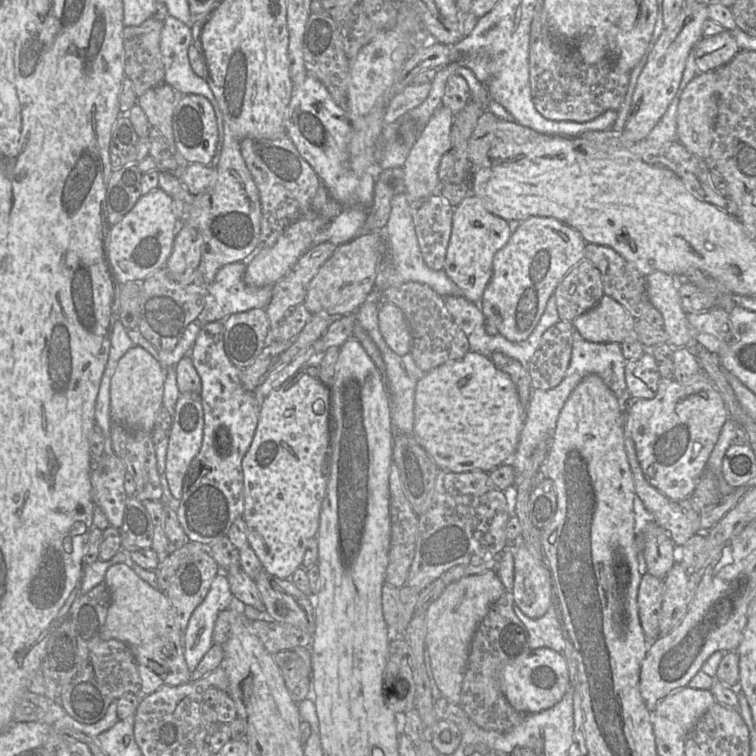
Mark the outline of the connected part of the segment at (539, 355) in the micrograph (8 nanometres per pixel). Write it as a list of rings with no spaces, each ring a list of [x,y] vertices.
[[[559,321],[544,332],[527,366],[532,390],[548,390],[561,383],[571,359],[573,331],[572,322]]]

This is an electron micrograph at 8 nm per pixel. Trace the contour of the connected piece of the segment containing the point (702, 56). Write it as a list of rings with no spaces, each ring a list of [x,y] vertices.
[[[727,29],[701,38],[694,49],[698,73],[713,71],[726,65],[740,51],[736,39]]]

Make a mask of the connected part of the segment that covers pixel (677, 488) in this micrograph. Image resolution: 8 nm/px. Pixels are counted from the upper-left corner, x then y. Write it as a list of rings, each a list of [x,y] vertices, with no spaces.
[[[704,372],[687,383],[660,377],[655,397],[634,399],[630,404],[624,415],[624,434],[634,442],[647,481],[668,498],[679,501],[694,491],[728,418],[720,392]]]

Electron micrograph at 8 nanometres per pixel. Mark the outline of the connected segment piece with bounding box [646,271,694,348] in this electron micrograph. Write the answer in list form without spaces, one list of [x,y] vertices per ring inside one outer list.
[[[654,271],[646,276],[650,304],[663,316],[663,329],[673,348],[686,347],[694,341],[679,297],[679,283],[674,275]]]

